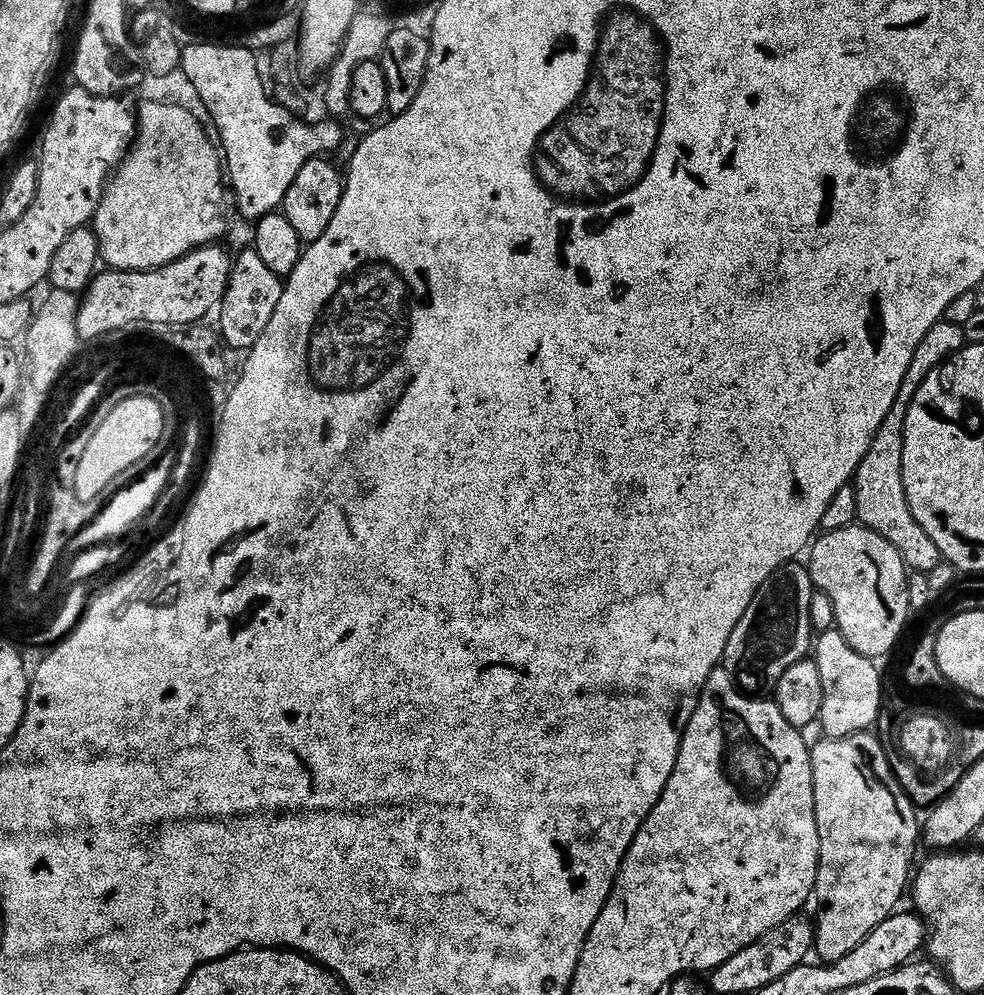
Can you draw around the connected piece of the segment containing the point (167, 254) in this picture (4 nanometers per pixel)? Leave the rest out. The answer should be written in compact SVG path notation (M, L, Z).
M148 100L138 108L134 143L104 189L94 221L99 259L104 264L108 263L105 265L109 269L149 272L155 268L165 268L195 248L206 248L223 241L220 239L228 228L228 204L224 201L226 172L222 167L221 149L214 143L209 129L205 128L190 109L180 104Z

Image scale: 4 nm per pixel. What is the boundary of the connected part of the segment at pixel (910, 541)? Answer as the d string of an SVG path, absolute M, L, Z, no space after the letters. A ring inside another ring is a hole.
M943 319L922 338L922 346L914 350L914 362L910 362L910 370L906 370L906 378L902 382L902 390L898 390L898 398L894 406L890 406L890 414L886 414L886 422L878 426L878 434L874 434L874 442L870 442L870 450L866 450L866 458L858 466L854 477L856 490L856 519L863 527L874 530L904 560L909 573L928 572L934 570L942 561L938 546L934 546L934 538L918 526L914 514L910 510L910 502L906 498L906 490L902 482L902 454L904 453L904 435L906 434L906 414L910 410L910 402L914 402L914 394L926 382L931 372L946 363L966 347L964 329L959 324L951 324Z

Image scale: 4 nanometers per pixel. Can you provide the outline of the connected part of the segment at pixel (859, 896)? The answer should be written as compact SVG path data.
M872 734L837 740L820 738L817 744L811 745L810 751L820 839L820 865L814 893L814 952L824 964L833 964L846 958L850 950L858 950L869 934L901 907L900 899L903 896L905 899L914 872L912 859L916 856L916 843L919 845L922 840L922 820L916 817L916 805L896 781L883 743Z

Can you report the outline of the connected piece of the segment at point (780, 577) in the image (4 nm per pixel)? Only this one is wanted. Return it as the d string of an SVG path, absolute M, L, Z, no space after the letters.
M800 562L783 564L777 572L766 578L764 585L754 594L754 602L742 614L742 622L734 626L734 634L730 634L730 642L724 651L723 668L732 675L736 687L745 694L764 694L775 689L777 682L786 674L786 670L794 667L799 660L805 659L814 648L814 631L812 632L812 573Z

